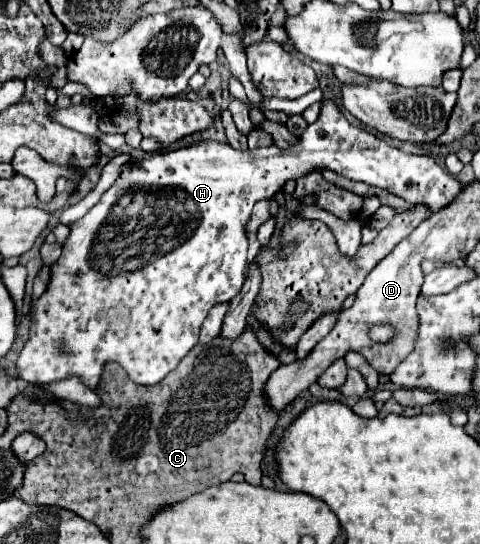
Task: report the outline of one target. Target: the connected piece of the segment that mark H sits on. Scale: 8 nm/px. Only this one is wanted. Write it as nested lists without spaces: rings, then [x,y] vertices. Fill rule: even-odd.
[[[334,100],[322,102],[318,120],[304,130],[298,144],[286,150],[268,146],[240,152],[228,142],[200,140],[180,150],[138,158],[134,164],[126,162],[118,180],[103,194],[99,204],[84,218],[70,224],[70,236],[62,246],[62,256],[52,266],[50,286],[36,302],[36,324],[30,328],[30,340],[16,362],[20,378],[30,384],[48,384],[76,374],[94,390],[104,364],[118,362],[136,384],[158,384],[198,342],[200,326],[210,308],[218,302],[232,300],[240,292],[248,270],[246,224],[252,216],[254,202],[272,198],[290,178],[298,180],[324,168],[344,178],[384,188],[410,204],[422,202],[432,212],[448,206],[464,188],[432,156],[406,154],[352,126]],[[132,188],[150,188],[150,202],[138,202],[138,214],[134,212],[136,202],[128,210],[118,208],[120,198]]]

